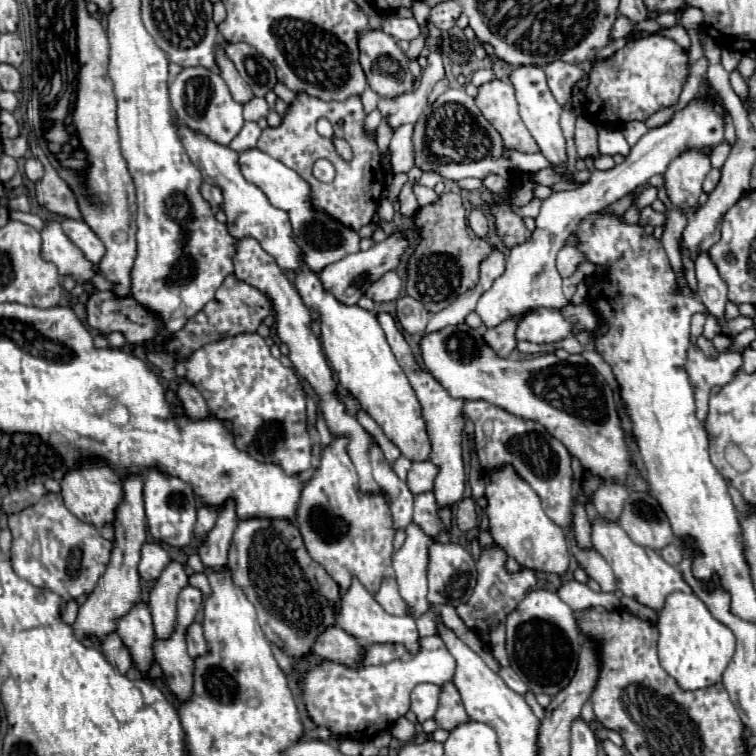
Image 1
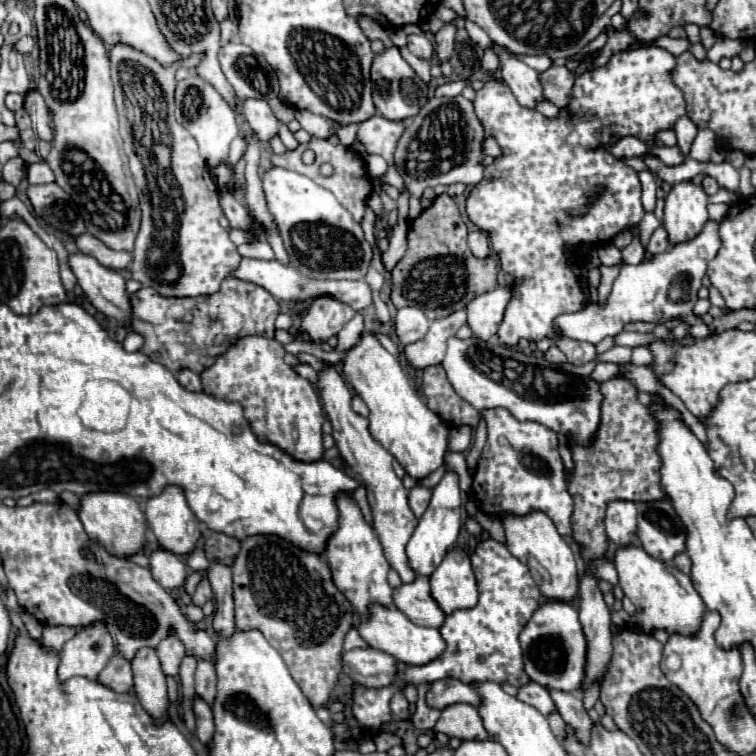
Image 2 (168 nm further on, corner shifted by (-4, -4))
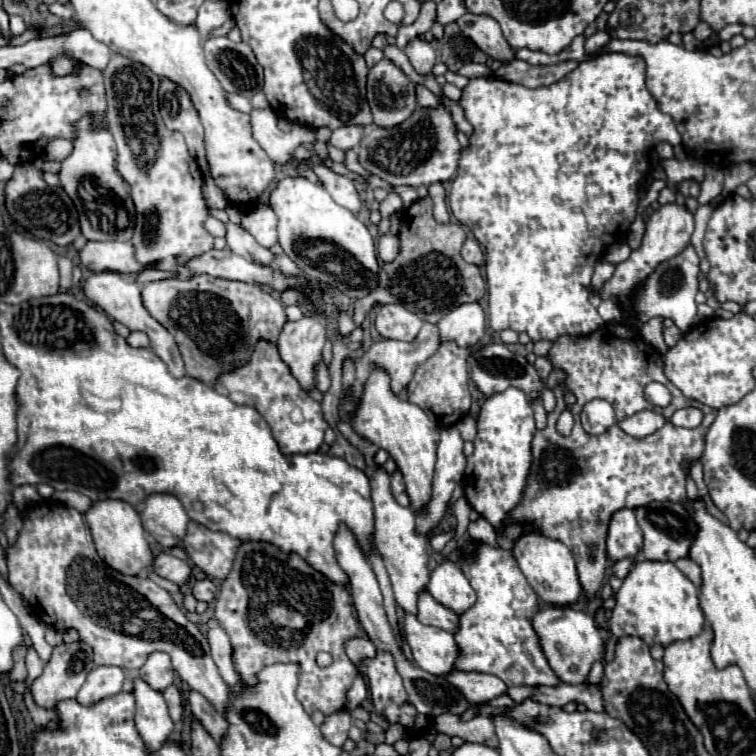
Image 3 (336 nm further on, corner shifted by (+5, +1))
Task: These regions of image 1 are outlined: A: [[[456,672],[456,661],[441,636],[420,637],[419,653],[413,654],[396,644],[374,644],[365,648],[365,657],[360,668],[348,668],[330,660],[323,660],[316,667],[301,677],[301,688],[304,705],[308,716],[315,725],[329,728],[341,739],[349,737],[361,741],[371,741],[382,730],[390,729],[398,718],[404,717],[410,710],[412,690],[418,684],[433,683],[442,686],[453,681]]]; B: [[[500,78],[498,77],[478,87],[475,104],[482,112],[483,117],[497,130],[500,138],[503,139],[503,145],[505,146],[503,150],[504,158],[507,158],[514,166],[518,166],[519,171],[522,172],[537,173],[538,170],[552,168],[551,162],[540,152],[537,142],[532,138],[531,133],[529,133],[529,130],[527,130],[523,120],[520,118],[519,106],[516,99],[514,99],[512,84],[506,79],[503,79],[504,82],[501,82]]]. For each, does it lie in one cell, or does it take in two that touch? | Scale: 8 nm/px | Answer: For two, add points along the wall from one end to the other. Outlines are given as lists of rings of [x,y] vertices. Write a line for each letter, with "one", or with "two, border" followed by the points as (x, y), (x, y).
A: one
B: two, border (505, 148), (509, 147), (525, 153), (539, 151)

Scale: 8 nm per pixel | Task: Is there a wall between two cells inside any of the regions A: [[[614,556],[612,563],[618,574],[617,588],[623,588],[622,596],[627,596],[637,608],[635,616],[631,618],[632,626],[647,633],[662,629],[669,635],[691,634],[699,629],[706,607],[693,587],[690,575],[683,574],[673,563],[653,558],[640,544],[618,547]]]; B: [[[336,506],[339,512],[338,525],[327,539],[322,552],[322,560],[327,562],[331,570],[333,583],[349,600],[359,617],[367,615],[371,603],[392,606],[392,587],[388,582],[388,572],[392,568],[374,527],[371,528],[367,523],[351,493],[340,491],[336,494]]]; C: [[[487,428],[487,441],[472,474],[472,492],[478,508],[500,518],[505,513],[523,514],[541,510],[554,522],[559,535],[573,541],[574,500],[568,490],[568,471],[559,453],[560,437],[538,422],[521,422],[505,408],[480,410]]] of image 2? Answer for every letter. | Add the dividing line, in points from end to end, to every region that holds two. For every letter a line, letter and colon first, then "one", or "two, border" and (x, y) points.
A: one
B: one
C: one

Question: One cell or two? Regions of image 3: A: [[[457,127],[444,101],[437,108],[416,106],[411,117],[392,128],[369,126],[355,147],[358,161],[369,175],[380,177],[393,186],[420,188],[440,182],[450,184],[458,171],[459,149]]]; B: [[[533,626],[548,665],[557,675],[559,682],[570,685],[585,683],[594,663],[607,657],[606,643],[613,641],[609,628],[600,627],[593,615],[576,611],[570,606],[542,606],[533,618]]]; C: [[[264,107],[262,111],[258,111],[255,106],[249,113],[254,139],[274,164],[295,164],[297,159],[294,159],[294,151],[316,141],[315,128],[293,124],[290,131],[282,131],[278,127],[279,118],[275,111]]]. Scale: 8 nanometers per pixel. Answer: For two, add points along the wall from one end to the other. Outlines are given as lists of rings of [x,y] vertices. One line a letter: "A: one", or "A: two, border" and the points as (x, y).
A: one
B: one
C: one

